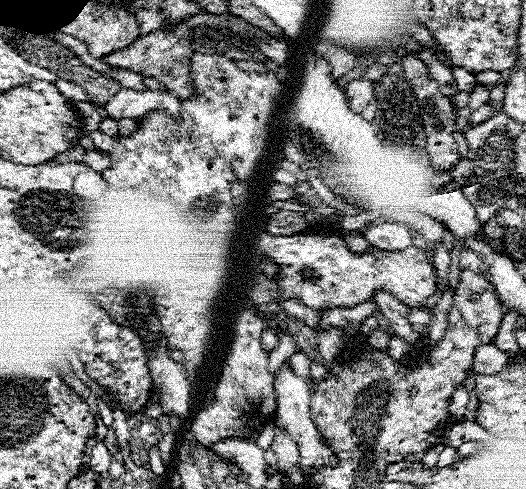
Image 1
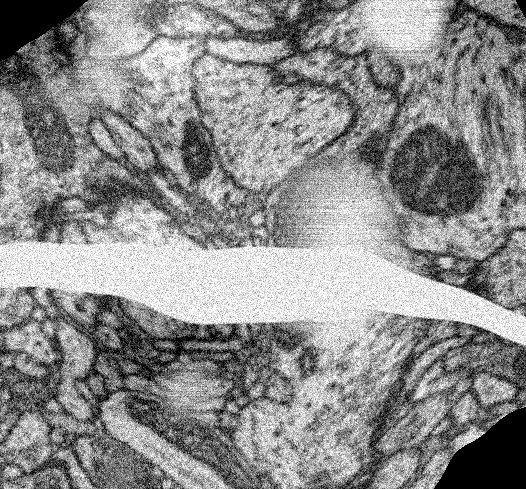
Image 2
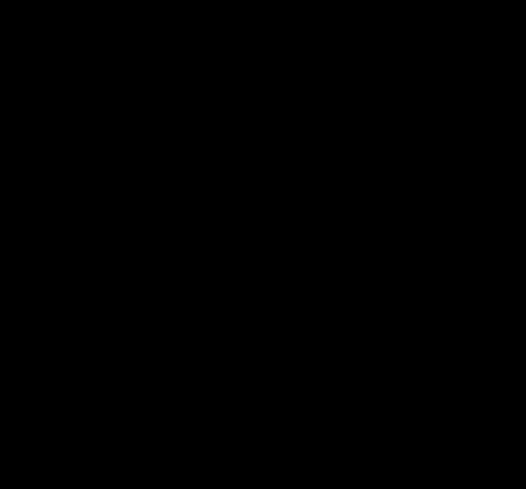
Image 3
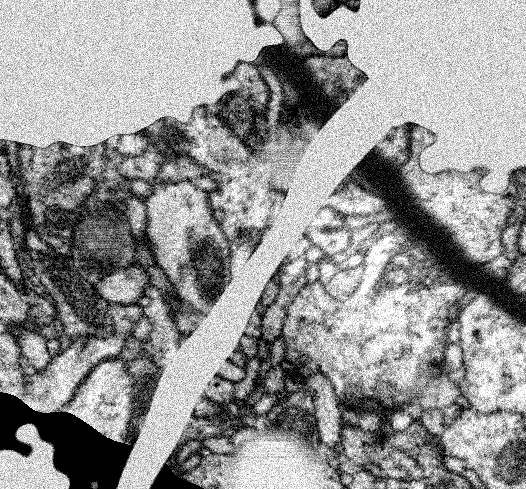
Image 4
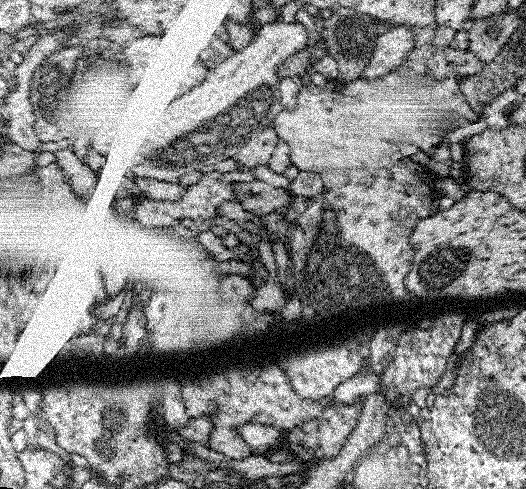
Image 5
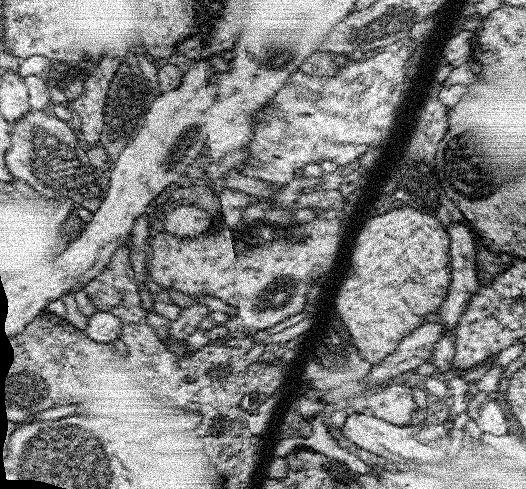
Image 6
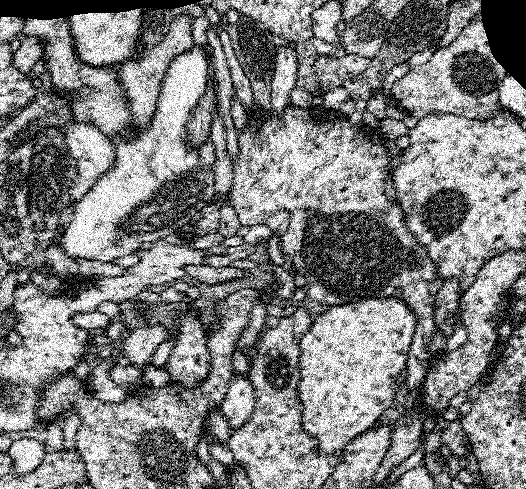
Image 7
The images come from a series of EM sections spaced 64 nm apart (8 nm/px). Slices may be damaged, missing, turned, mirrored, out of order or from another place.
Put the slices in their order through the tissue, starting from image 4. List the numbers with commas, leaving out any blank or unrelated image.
4, 7, 5, 2, 1, 6

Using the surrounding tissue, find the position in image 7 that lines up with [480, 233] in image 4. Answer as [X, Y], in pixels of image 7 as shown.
[388, 345]

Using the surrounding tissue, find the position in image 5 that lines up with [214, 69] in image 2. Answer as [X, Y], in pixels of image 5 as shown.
[317, 383]

